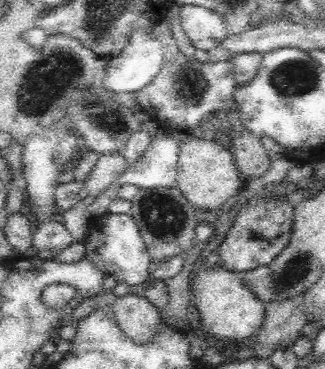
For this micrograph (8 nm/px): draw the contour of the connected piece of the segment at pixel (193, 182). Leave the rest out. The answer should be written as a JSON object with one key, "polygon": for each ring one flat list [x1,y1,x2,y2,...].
{"polygon":[[206,134,202,140,188,138,180,142,180,160,178,160,178,190,184,194,190,206,194,206,200,214,210,210,220,210,230,198,238,196,246,188,246,180,242,172,234,164,234,154,230,154,224,144,208,140]]}

